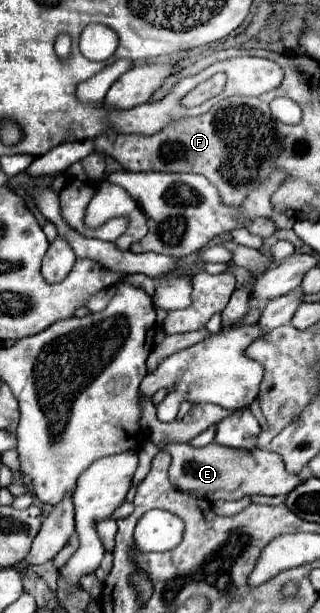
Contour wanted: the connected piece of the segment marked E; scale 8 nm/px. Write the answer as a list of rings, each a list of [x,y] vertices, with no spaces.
[[[168,443],[166,451],[172,455],[170,463],[170,481],[178,491],[192,493],[196,497],[208,501],[234,501],[244,495],[288,495],[304,477],[298,473],[288,473],[284,469],[284,461],[278,453],[270,453],[264,449],[228,449],[218,443],[210,443],[206,447],[192,447],[190,443]]]

